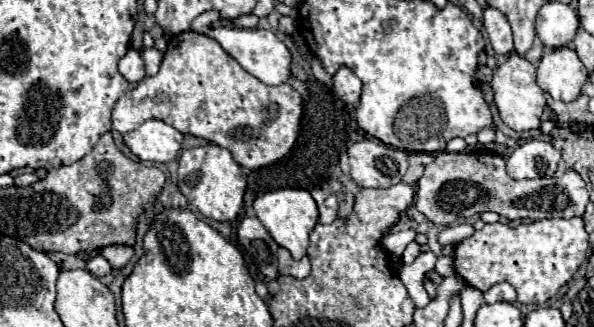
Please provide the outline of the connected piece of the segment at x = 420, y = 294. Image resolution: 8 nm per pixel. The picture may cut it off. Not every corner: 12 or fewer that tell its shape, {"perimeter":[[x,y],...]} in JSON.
{"perimeter":[[422,253],[412,265],[400,265],[398,277],[417,309],[430,301],[423,285],[434,269],[434,253]]}

